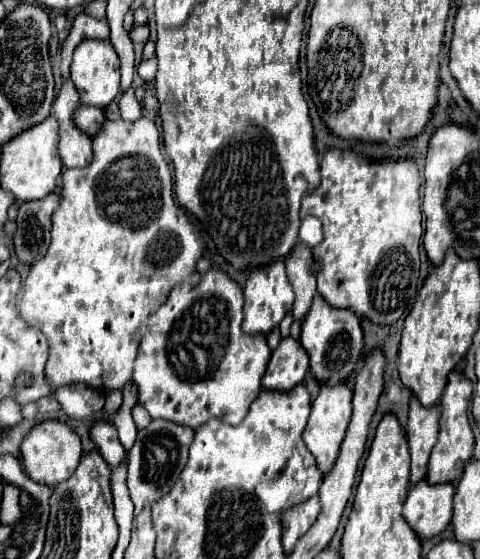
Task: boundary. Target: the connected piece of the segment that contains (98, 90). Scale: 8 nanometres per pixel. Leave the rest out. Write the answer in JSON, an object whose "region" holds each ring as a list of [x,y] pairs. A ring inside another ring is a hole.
{"region":[[[84,40],[74,50],[72,60],[72,82],[80,94],[80,102],[86,106],[96,106],[104,110],[120,92],[120,74],[118,74],[118,56],[114,54],[114,48],[110,42],[98,42],[98,40]]]}

